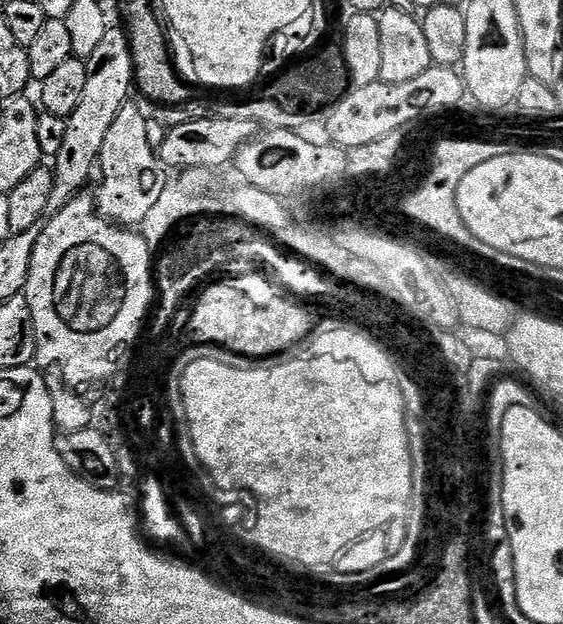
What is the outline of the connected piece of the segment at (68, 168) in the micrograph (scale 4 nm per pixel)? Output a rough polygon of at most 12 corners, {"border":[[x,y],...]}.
{"border":[[110,28],[87,58],[82,104],[54,160],[48,214],[93,181],[134,90],[132,49]]}

